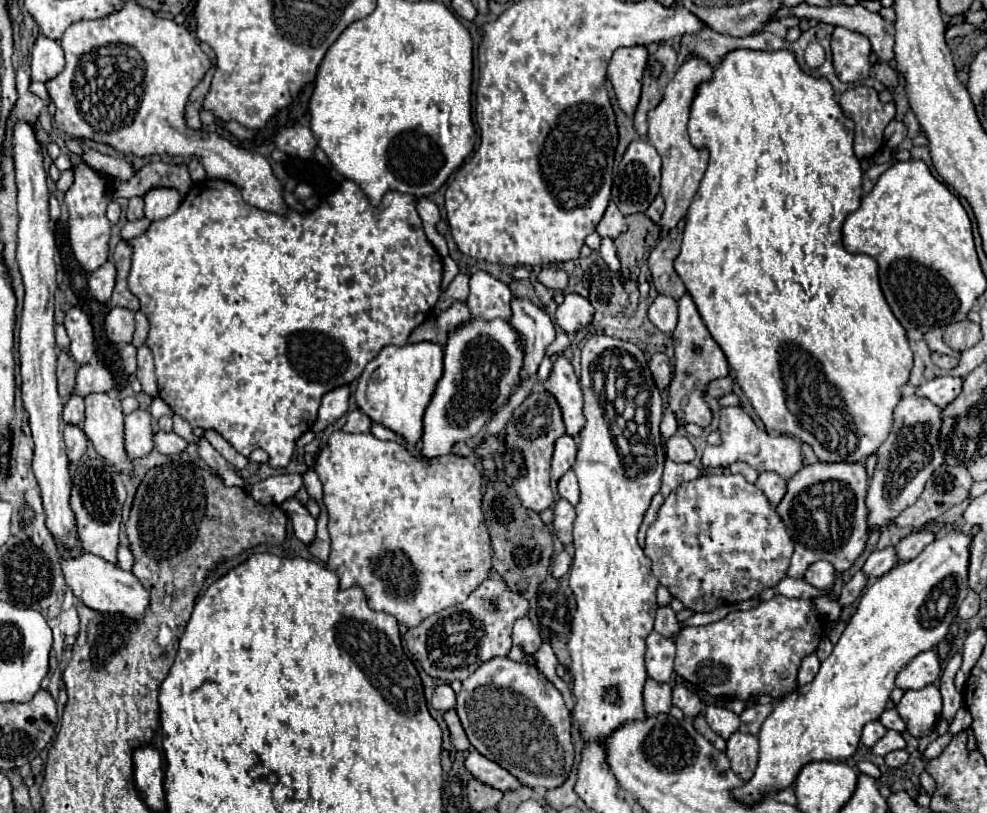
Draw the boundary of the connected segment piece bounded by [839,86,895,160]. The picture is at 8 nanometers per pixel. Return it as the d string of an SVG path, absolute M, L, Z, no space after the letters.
M855 86L839 96L839 106L855 122L855 156L871 158L883 148L883 130L895 116L895 104L883 104L873 88Z

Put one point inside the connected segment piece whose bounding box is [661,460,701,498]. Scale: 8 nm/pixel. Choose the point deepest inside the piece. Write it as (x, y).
(675, 474)

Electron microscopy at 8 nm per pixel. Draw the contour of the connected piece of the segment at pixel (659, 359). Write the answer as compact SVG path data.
M653 354L649 360L649 370L653 374L653 380L659 390L667 388L671 382L671 364L667 354Z

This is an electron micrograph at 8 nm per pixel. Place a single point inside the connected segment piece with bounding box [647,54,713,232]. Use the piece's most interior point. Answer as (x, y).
(684, 165)

